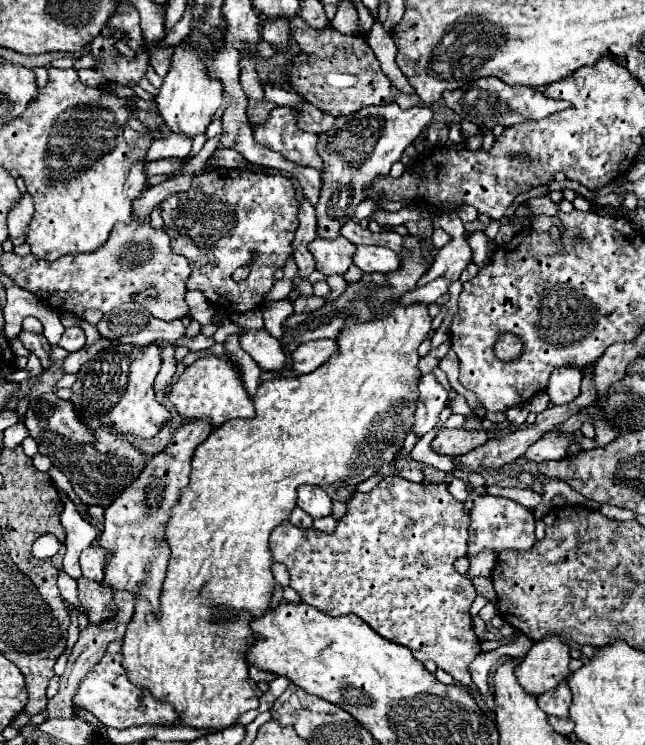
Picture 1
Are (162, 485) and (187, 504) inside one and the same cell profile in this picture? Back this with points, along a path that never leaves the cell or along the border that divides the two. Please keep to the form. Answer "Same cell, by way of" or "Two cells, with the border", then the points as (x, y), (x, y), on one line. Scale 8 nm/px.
Two cells, with the border (163, 536), (165, 524), (167, 524), (170, 518), (172, 507), (177, 503), (181, 488), (184, 488), (189, 483), (192, 458)

